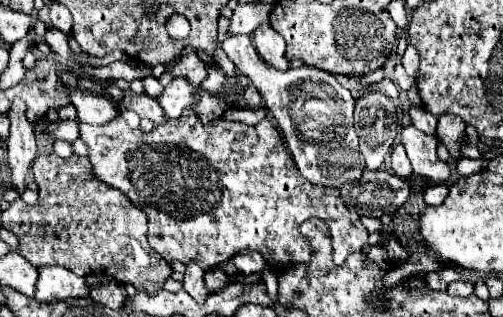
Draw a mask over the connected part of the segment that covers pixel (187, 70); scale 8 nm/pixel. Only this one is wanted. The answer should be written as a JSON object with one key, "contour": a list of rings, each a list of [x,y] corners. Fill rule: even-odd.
{"contour":[[[186,52],[182,54],[180,62],[174,66],[174,72],[178,76],[188,78],[190,84],[200,86],[200,82],[206,78],[206,64],[194,52]]]}

